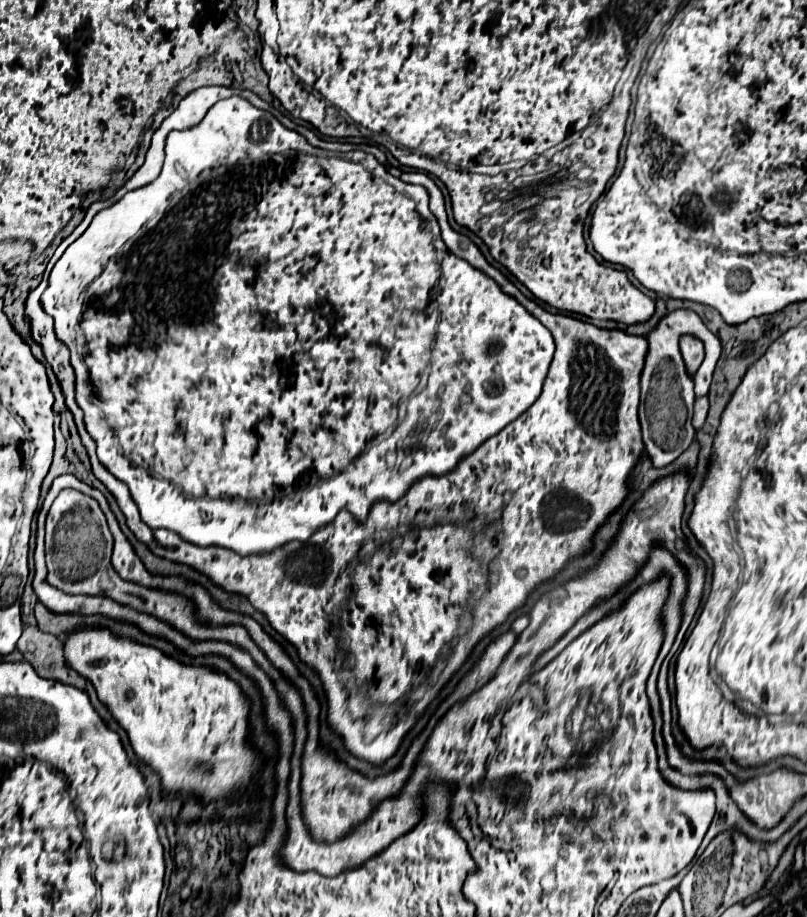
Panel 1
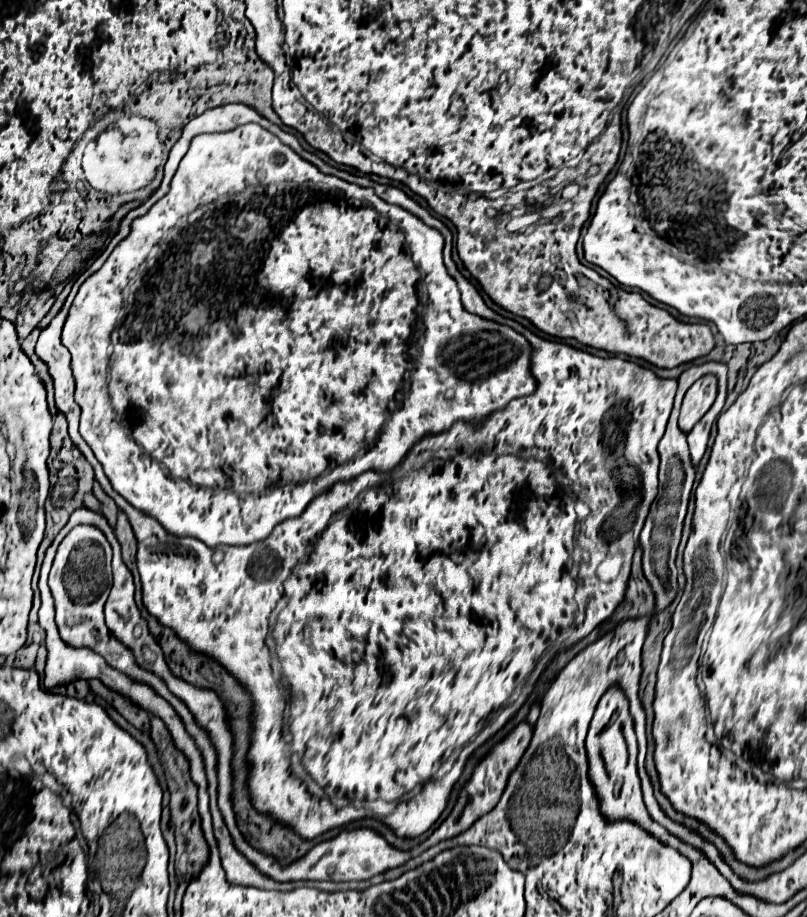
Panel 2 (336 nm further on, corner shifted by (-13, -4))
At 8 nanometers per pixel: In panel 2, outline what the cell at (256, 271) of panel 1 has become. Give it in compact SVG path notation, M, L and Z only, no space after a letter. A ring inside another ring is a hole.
M246 124L246 126L238 126L238 128L234 128L234 130L230 130L230 132L222 132L222 134L198 134L198 136L194 136L194 138L192 138L192 142L190 142L190 148L188 148L188 152L186 152L186 156L184 156L184 158L182 158L182 162L180 162L180 166L178 166L178 170L176 170L176 174L174 174L174 178L172 178L172 184L170 184L170 190L168 190L168 194L166 194L166 196L164 196L164 198L160 198L160 200L158 200L158 202L156 202L156 204L154 204L154 206L152 206L152 208L150 208L150 210L148 210L148 212L146 212L146 214L144 214L144 216L138 216L138 218L134 218L134 220L132 220L132 230L130 230L130 234L128 234L128 236L126 236L126 238L124 238L124 240L122 240L122 242L120 242L120 243L119 243L119 244L118 244L118 245L117 245L117 246L116 246L116 247L115 247L115 248L114 248L114 250L112 250L112 254L110 254L110 256L108 256L108 260L106 260L106 262L104 262L104 266L102 266L102 268L100 268L100 270L96 270L96 272L94 272L94 274L92 274L92 276L88 276L88 278L86 278L86 280L84 280L84 282L82 282L82 286L80 286L80 290L78 290L78 294L76 294L76 298L74 298L74 302L72 302L72 306L70 306L70 310L68 310L68 318L66 318L66 324L64 324L64 330L62 330L62 344L64 344L64 346L66 346L66 348L68 348L68 352L70 352L70 354L72 354L72 362L70 362L70 368L72 368L72 372L74 372L74 380L76 380L76 402L78 402L78 404L80 404L80 408L82 408L82 416L80 416L80 434L82 434L82 438L84 438L84 440L86 440L86 442L88 442L88 446L90 446L90 448L92 448L92 452L94 452L94 456L96 456L96 458L98 458L98 462L100 462L100 464L102 464L102 468L104 468L104 474L106 474L106 476L108 476L108 480L110 480L110 484L112 484L112 488L114 488L114 490L116 490L116 492L120 492L120 494L122 494L122 496L124 496L124 498L126 498L126 500L128 500L128 502L130 502L130 504L132 504L132 506L134 506L134 508L138 508L138 510L140 510L140 512L144 512L144 514L148 514L148 516L152 516L152 518L156 518L156 520L158 520L158 522L160 522L160 524L162 524L162 526L164 526L164 528L166 528L166 530L168 530L168 532L170 532L170 534L174 534L174 536L192 536L192 538L198 538L198 540L202 540L202 542L204 542L204 544L208 544L208 546L212 546L212 548L214 548L214 546L220 546L220 544L230 544L230 546L246 546L246 544L252 544L252 542L260 542L260 540L264 540L264 538L268 538L268 536L270 536L270 532L272 532L272 528L274 528L274 526L276 526L276 524L280 524L280 522L284 522L284 520L288 520L288 518L296 518L296 516L302 516L302 512L304 512L304 508L308 508L308 504L310 504L310 502L312 502L312 500L314 500L314 498L316 498L316 496L320 496L320 492L328 492L328 488L332 488L332 484L336 484L336 480L352 480L352 476L360 476L360 474L364 474L364 472L368 472L368 470L374 470L374 472L390 472L390 470L394 470L394 468L396 468L396 466L398 466L398 464L400 464L400 462L402 462L402 460L404 460L404 458L406 458L406 454L408 454L408 452L410 452L410 450L412 450L412 448L414 448L414 446L416 446L416 444L418 444L418 442L420 442L420 440L422 440L422 438L424 438L424 436L428 436L428 434L438 434L438 432L444 432L444 430L448 430L448 428L452 428L452 426L454 426L454 424L456 424L456 422L460 422L460 420L462 420L462 422L466 422L466 424L474 424L474 426L482 426L482 424L484 424L484 420L486 420L486 418L488 418L488 416L490 416L490 414L494 414L494 412L496 412L496 410L498 410L498 408L504 408L504 406L506 406L506 404L508 404L508 402L510 402L510 400L514 400L514 398L520 398L520 396L528 396L528 394L532 394L532 392L536 392L536 388L538 388L538 382L536 382L536 378L534 378L534 376L532 376L532 370L530 370L530 366L532 366L532 362L530 362L530 360L532 360L532 346L528 346L528 340L526 340L526 338L524 338L524 336L522 336L522 334L518 334L518 332L516 332L516 330L512 330L512 328L510 328L510 326L504 326L504 324L498 324L498 322L494 322L494 320L484 320L484 318L482 318L482 316L476 316L476 314L470 314L470 312L468 312L468 310L466 310L466 308L464 308L464 306L462 306L462 302L460 302L460 292L458 292L458 286L456 286L456 280L452 280L452 276L450 276L450 274L448 274L448 270L446 270L446 266L444 266L444 260L442 260L442 250L444 250L444 238L442 238L442 236L440 236L440 232L436 232L436 230L434 230L434 228L430 228L430 226L426 226L426 224L424 224L424 222L422 222L422 220L418 220L418 216L412 216L412 214L410 214L410 212L408 212L408 210L404 210L404 208L400 208L400 206L394 206L394 204L388 204L388 202L384 202L384 200L382 200L382 198L378 198L378 196L376 196L376 194L374 194L374 190L372 190L372 188L362 188L362 186L356 186L356 184L352 184L352 182L346 182L346 180L342 180L342 178L338 178L338 176L328 176L328 174L322 174L322 172L320 172L320 170L318 170L318 168L316 168L316 166L314 166L314 164L308 164L308 160L302 160L302 158L300 158L300 156L298 156L298 154L296 154L296 152L294 152L294 150L292 150L292 148L288 148L288 146L286 146L286 144L284 144L284 142L280 142L280 138L278 138L278 136L274 136L274 134L272 134L272 132L268 132L268 130L266 130L266 128L260 128L260 126L258 126L258 124ZM282 180L294 180L294 182L282 182ZM308 180L310 180L310 182L322 182L322 184L326 184L326 186L318 186L318 184L296 184L296 182L308 182ZM268 182L280 182L280 184L268 184ZM254 184L258 184L258 186L254 186ZM264 184L266 184L266 186L264 186ZM248 186L252 186L252 188L248 188ZM328 186L330 186L330 188L328 188ZM244 188L246 188L246 190L244 190ZM334 188L336 188L336 190L334 190ZM240 190L242 190L242 192L240 192ZM338 190L340 190L340 192L344 192L344 196L346 196L346 198L360 198L360 200L366 200L366 202L370 202L370 204L372 204L372 206L374 206L374 208L372 208L372 206L370 206L370 204L368 204L368 206L352 206L352 204L348 204L348 202L346 202L346 200L344 200L344 198L342 198L342 196L340 196L340 194L338 194ZM226 192L236 192L236 194L228 194L228 196L222 196L222 194L226 194ZM268 192L272 192L272 196L268 196ZM216 196L222 196L222 198L218 198L218 200L214 200L214 198L216 198ZM210 200L214 200L214 202L212 202L212 204L208 204L208 202L210 202ZM198 204L206 204L206 206L200 206L200 208L196 208L196 206L198 206ZM194 208L196 208L196 210L194 210ZM192 210L194 210L194 212L192 212ZM376 210L378 210L378 212L376 212ZM190 212L192 212L192 214L190 214ZM184 214L190 214L190 216L186 216L186 218L182 218L182 220L178 220L178 218L180 218L180 216L184 216ZM384 214L386 214L386 216L388 216L388 218L386 218L386 216L384 216ZM176 220L178 220L178 224L176 224ZM392 220L394 220L394 222L392 222ZM396 222L400 222L400 226L398 226L398 224L396 224ZM174 224L176 224L176 226L174 226ZM172 226L174 226L174 228L172 228ZM400 228L402 228L402 230L404 230L404 232L402 232L402 230L400 230ZM166 230L168 230L168 232L166 232ZM164 232L166 232L166 234L164 234ZM162 234L164 234L164 240L160 240L160 238L162 238ZM404 236L406 236L406 242L408 242L408 244L410 244L410 248L412 248L412 260L414 260L414 262L416 262L416 264L418 264L418 268L420 268L420 270L426 270L426 274L424 274L424 284L426 284L426 290L428 290L428 298L430 298L430 304L432 304L432 306L430 306L430 308L428 308L428 310L426 310L426 314L424 314L424 316L422 316L422 324L424 324L424 338L422 338L422 344L420 344L420 356L418 356L418 344L416 344L416 342L414 342L414 340L412 340L412 324L414 324L414 322L418 322L418 318L420 318L420 314L418 314L418 288L416 288L416 284L418 284L418 280L420 280L420 272L418 272L418 268L416 268L416 264L412 264L412 260L410 260L410 254L408 254L408 252L406 252L406 246L404 246ZM158 240L160 240L160 244L156 244L156 242L158 242ZM150 248L152 248L152 252L150 252ZM148 252L150 252L150 254L148 254ZM146 256L148 256L148 260L144 260L144 258L146 258ZM142 260L144 260L144 264L140 264L140 262L142 262ZM138 264L140 264L140 268L138 268L138 272L136 272L136 266L138 266ZM134 274L136 274L136 276L134 276ZM132 276L134 276L134 280L132 280L132 282L130 282L130 278L132 278ZM126 284L128 284L128 288L126 288ZM124 288L126 288L126 292L124 292L124 304L122 304L122 290L124 290ZM352 294L356 294L356 296L354 296L354 300L352 300ZM286 296L290 296L290 298L286 298ZM352 302L354 302L354 306L352 306ZM456 304L458 304L458 306L456 306ZM120 308L124 308L124 310L122 310L122 312L120 312ZM190 310L192 310L192 312L190 312ZM118 314L120 314L120 320L118 320L118 322L116 322L116 318L118 318ZM114 326L116 326L116 328L114 328ZM194 330L196 330L196 332L194 332ZM110 332L112 332L112 336L110 336ZM108 338L110 338L110 348L108 348ZM184 348L192 348L192 352L188 352L188 356L192 356L192 360L188 360L188 358L186 358L186 354L182 354L182 350L184 350ZM108 352L110 352L110 366L108 366ZM402 354L404 354L404 358L402 358ZM184 358L186 358L186 360L184 360ZM416 358L418 358L418 362L416 362ZM414 364L416 364L416 368L414 368ZM412 368L414 368L414 372L412 372ZM410 374L412 374L412 388L410 388L410 394L408 394L408 398L406 398L406 402L402 402L402 396L404 396L404 388L406 388L406 384L408 384L408 380L410 380ZM186 380L188 380L188 384L186 384ZM184 384L186 384L186 386L184 386ZM160 392L164 392L164 396L162 396L162 394L160 394ZM108 394L110 394L110 400L108 400ZM112 402L114 402L114 404L116 404L116 410L114 410L114 406L112 406ZM400 402L402 402L402 408L400 408L400 410L396 410L396 412L392 412L392 408L396 408L396 406L398 406L398 404L400 404ZM390 412L392 412L392 414L390 414ZM116 414L120 414L120 420L116 420ZM388 414L390 414L390 416L388 416ZM386 420L388 420L388 432L386 432L386 424L384 424L384 422L386 422ZM372 432L376 432L376 434L372 434ZM168 436L170 436L170 450L168 450ZM160 444L162 444L162 446L160 446Z

